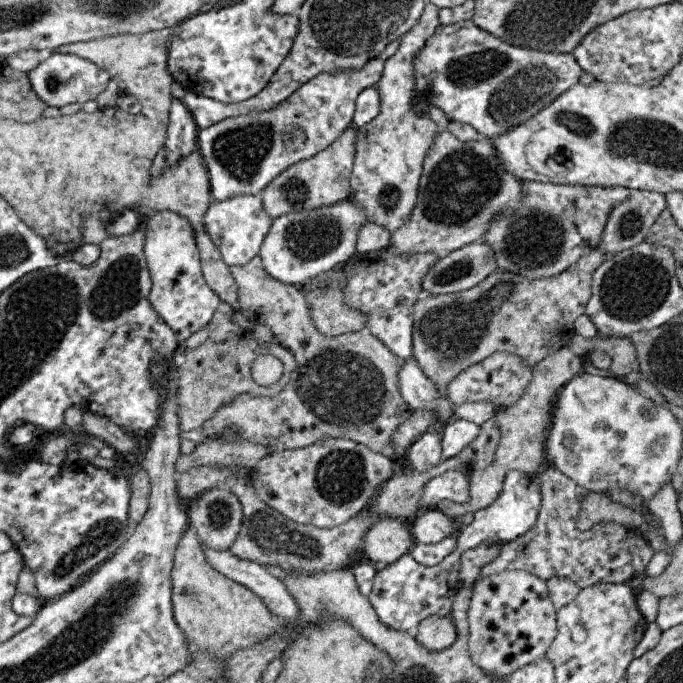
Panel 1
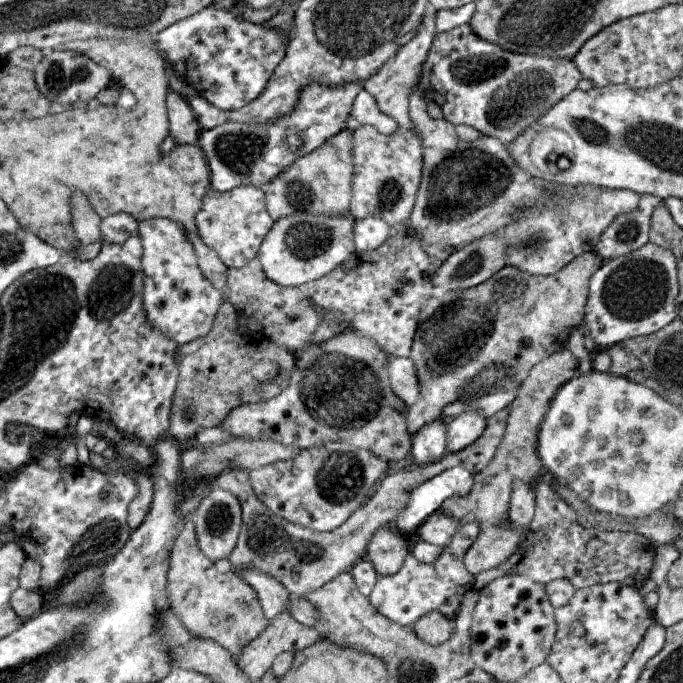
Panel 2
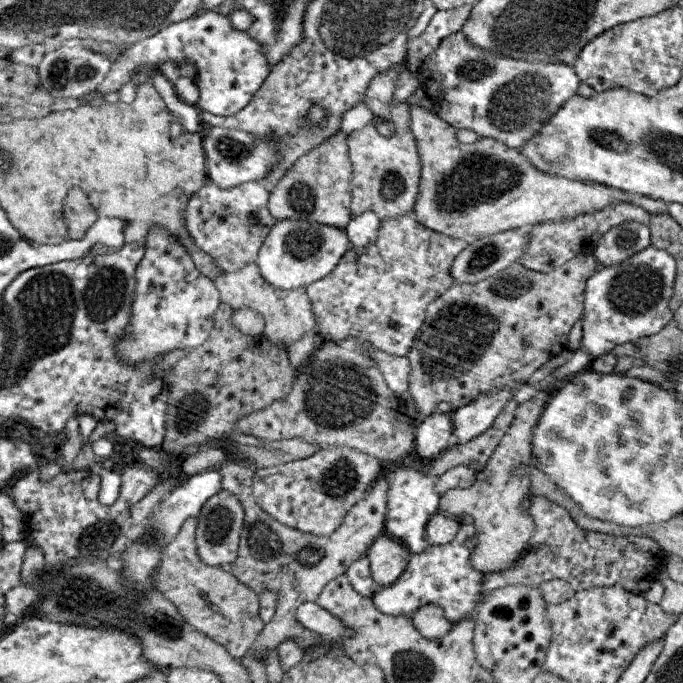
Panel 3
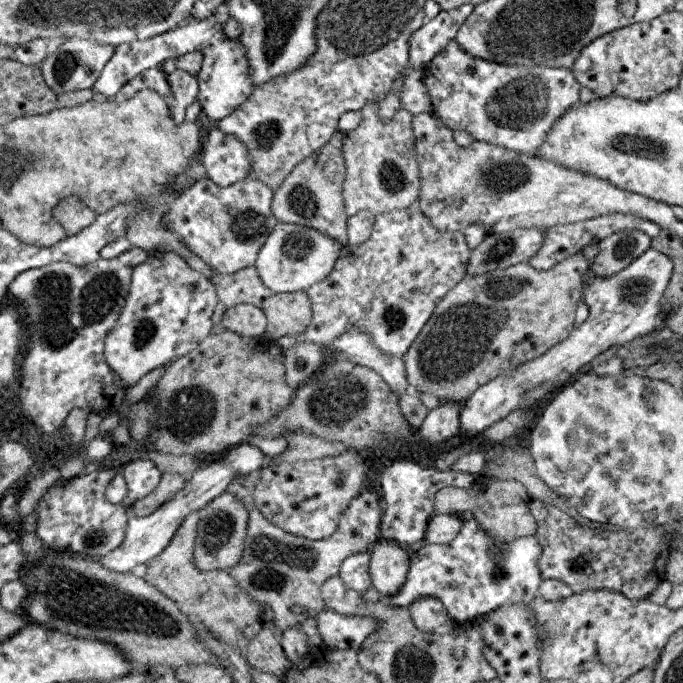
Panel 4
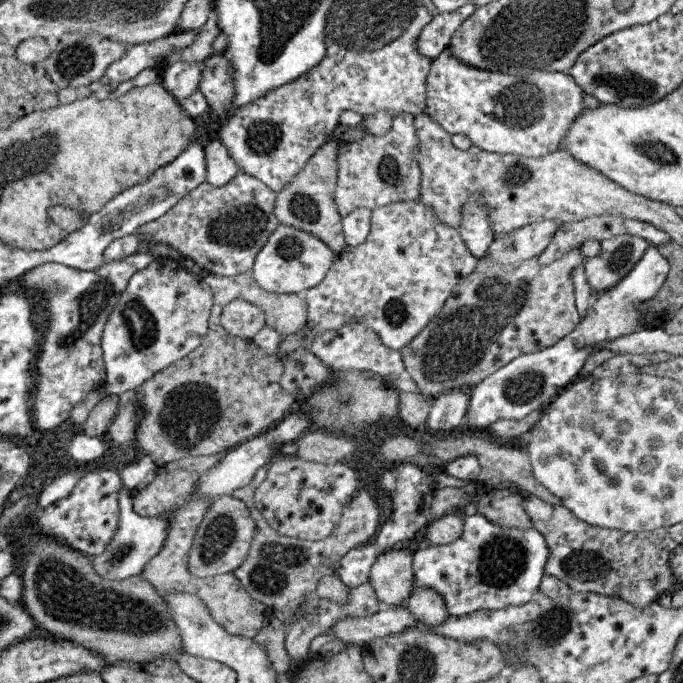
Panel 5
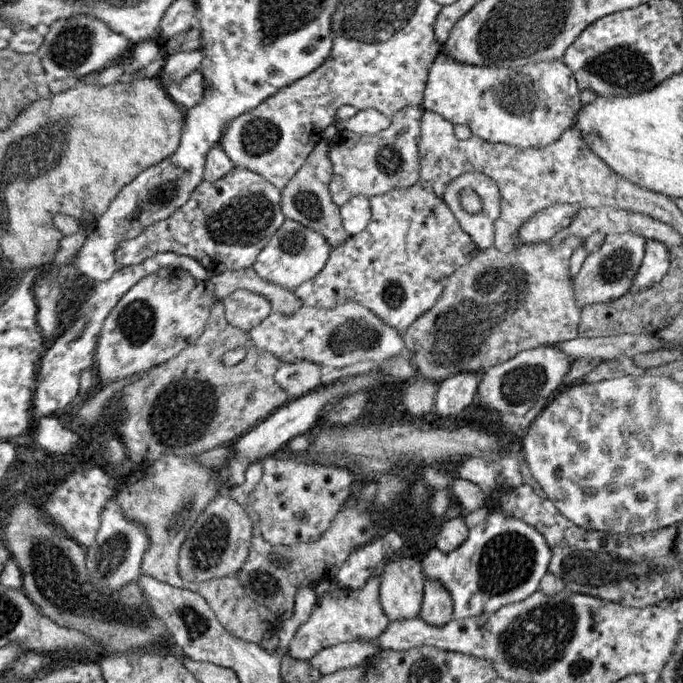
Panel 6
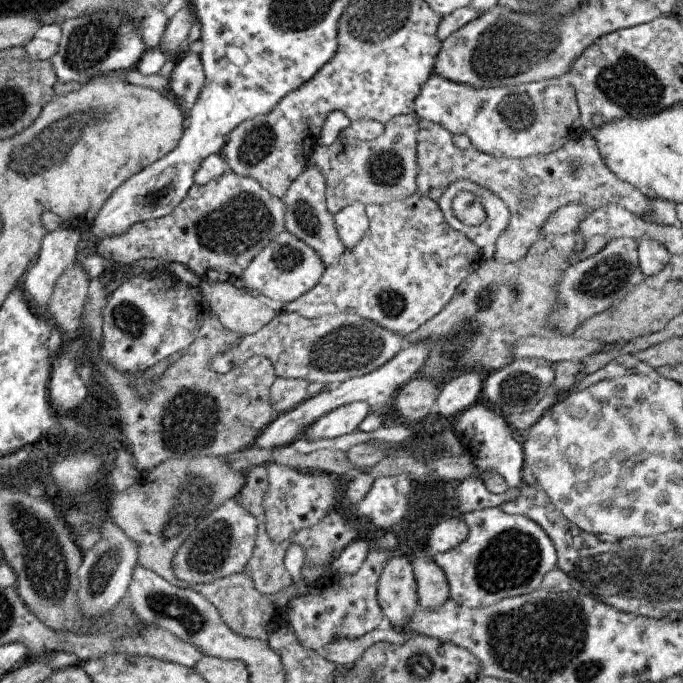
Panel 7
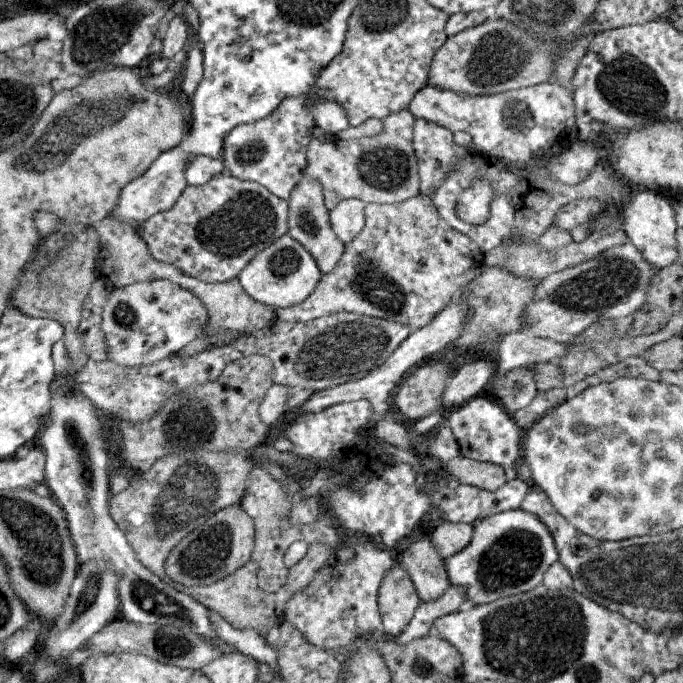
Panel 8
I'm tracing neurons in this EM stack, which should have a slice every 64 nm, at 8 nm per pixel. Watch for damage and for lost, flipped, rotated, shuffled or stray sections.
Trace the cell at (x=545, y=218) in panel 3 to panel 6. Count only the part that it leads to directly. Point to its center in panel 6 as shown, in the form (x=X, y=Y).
(x=529, y=180)

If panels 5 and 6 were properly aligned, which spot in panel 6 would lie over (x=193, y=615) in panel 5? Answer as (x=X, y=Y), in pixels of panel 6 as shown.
(x=191, y=617)

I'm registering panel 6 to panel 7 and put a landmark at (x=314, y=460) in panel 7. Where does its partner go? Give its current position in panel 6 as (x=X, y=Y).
(x=313, y=457)

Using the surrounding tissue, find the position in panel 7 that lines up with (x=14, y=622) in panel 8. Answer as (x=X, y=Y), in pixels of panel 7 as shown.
(x=14, y=622)

